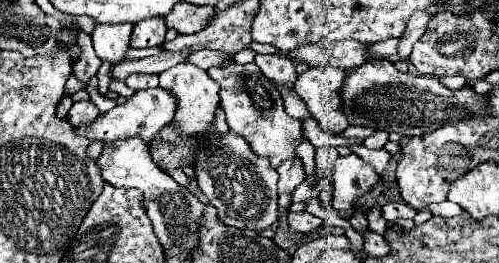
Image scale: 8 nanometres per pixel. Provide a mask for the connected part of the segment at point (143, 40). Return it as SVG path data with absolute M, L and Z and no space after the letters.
M161 16L147 18L139 24L135 24L133 34L131 34L131 46L133 48L147 48L147 46L157 46L165 42L165 20Z

